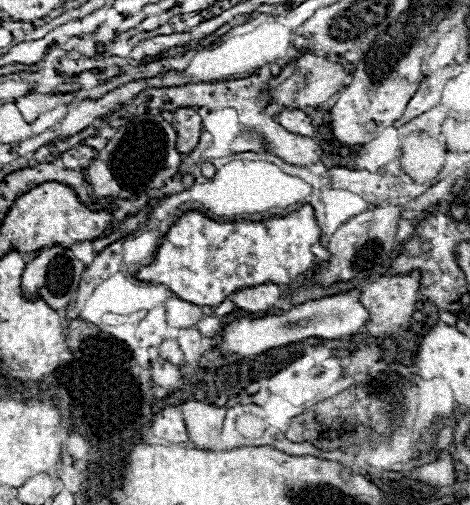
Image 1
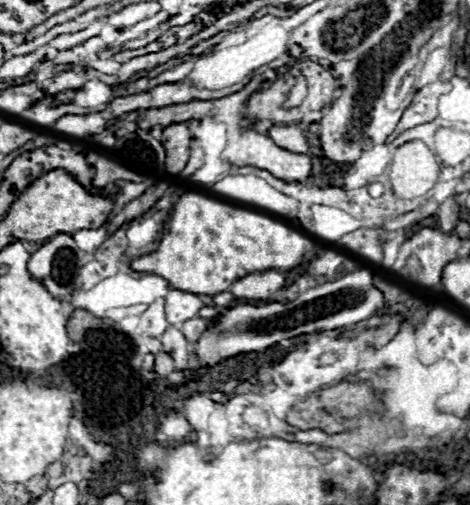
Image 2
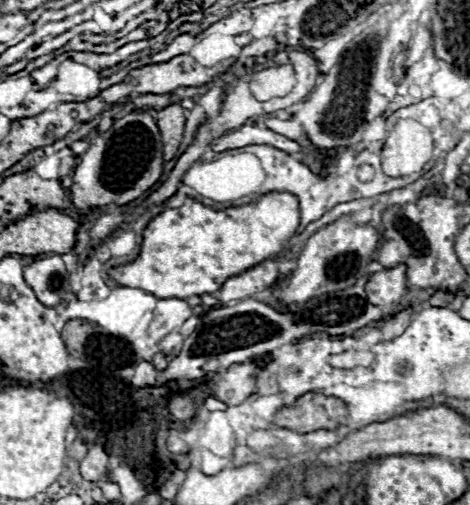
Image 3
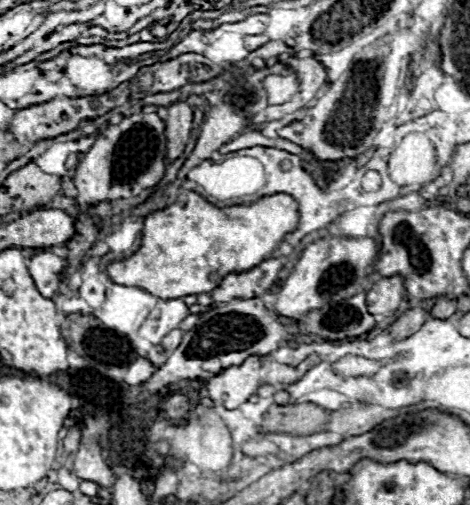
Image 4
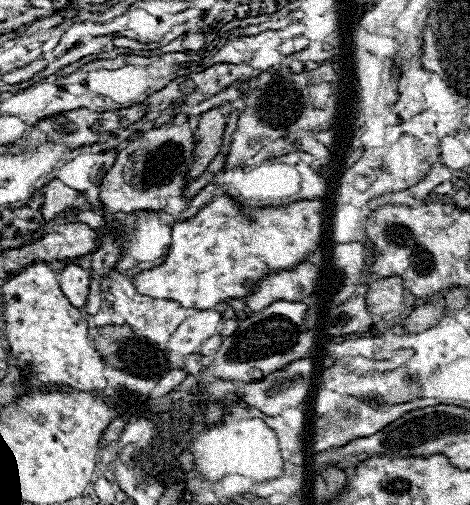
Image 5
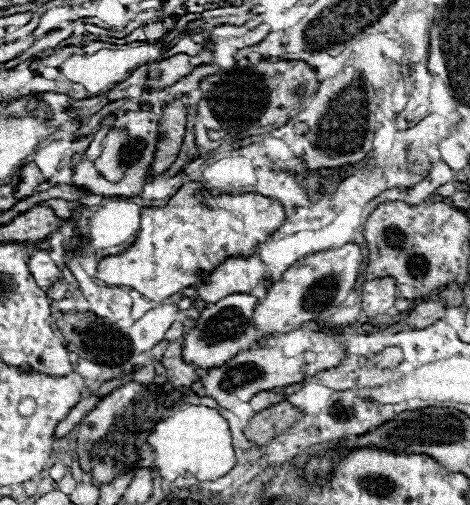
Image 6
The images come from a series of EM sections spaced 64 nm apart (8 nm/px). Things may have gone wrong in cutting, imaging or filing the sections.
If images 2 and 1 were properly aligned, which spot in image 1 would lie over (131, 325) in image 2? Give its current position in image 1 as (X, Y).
(128, 332)

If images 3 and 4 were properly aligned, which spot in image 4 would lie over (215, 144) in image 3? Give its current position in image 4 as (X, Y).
(223, 146)

